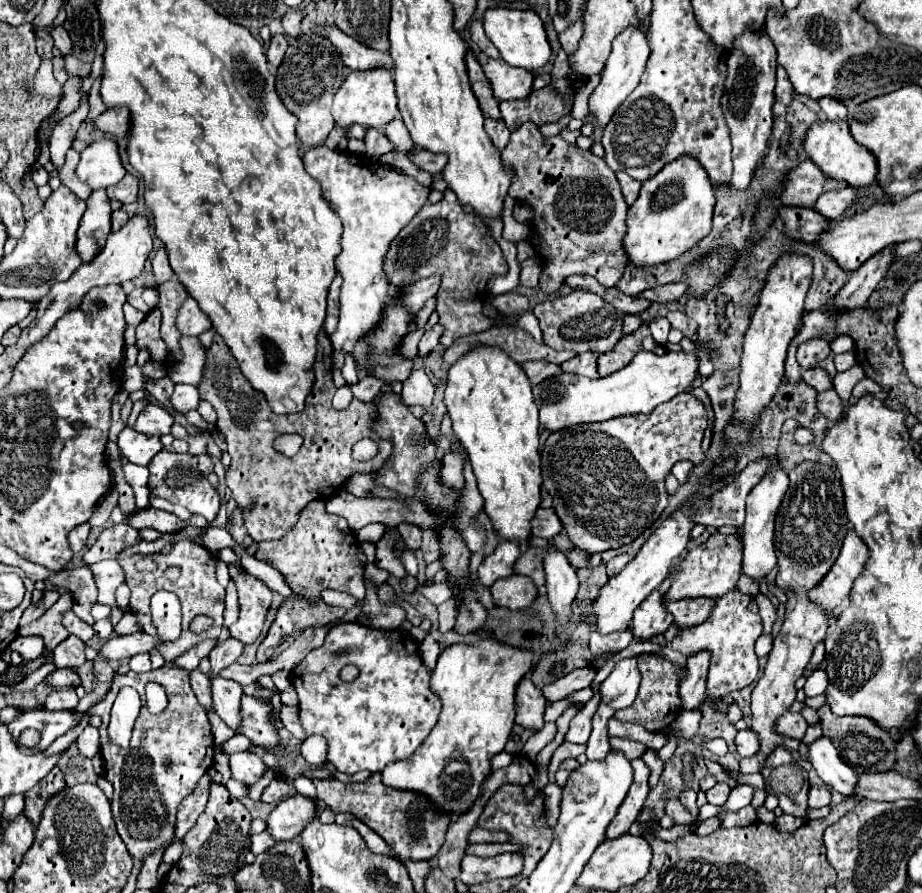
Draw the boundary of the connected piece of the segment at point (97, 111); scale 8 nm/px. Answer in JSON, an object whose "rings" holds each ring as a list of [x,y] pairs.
{"rings":[[[97,78],[89,91],[89,114],[87,116],[87,120],[91,120],[93,118],[98,117],[104,111],[107,110],[107,107],[102,102],[102,98],[100,95],[100,86],[101,86],[101,78]]]}

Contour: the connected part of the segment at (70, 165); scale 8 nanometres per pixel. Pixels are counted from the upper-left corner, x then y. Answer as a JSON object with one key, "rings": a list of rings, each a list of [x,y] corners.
{"rings":[[[70,148],[67,152],[65,164],[58,170],[58,177],[60,178],[61,183],[67,186],[79,198],[87,200],[90,193],[86,190],[82,193],[82,183],[85,182],[81,182],[75,173],[79,159],[80,154],[73,148]]]}

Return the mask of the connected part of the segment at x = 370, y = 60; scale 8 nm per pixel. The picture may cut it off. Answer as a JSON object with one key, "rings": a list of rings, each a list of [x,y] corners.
{"rings":[[[331,26],[325,32],[327,32],[327,40],[331,40],[331,44],[337,48],[343,64],[349,70],[373,70],[373,68],[393,70],[393,60],[389,52],[377,52],[373,48],[367,48],[365,44],[343,34],[337,26]]]}

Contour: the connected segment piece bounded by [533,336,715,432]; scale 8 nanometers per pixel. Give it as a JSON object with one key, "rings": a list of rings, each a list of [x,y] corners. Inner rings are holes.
{"rings":[[[697,336],[691,338],[695,350],[685,352],[667,352],[663,356],[657,356],[653,352],[637,352],[635,358],[621,368],[619,372],[613,372],[605,378],[585,378],[577,374],[557,374],[549,380],[543,380],[541,384],[533,386],[535,404],[539,406],[541,424],[555,432],[573,424],[587,424],[587,422],[601,422],[611,420],[625,414],[647,414],[655,406],[675,398],[677,394],[691,388],[697,372],[699,372],[699,360],[701,360],[701,348],[705,348],[709,360],[715,356],[715,344],[713,342],[701,342]]]}

